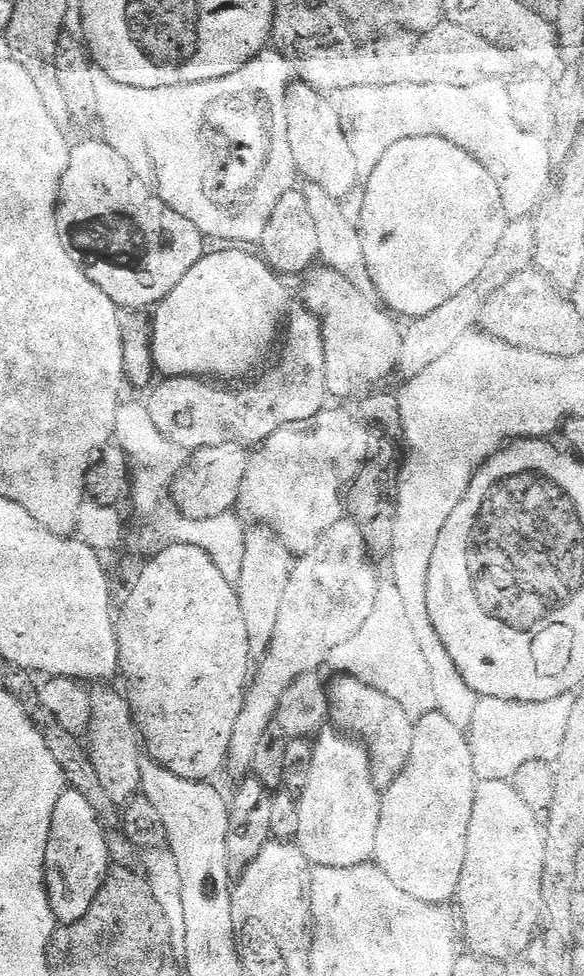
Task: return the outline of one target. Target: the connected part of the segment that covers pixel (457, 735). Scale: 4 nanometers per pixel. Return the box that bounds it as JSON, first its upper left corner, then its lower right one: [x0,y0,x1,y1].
[372,710,478,905]

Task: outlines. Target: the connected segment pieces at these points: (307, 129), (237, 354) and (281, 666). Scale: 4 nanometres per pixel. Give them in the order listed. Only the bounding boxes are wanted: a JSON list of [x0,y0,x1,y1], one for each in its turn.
[[282,82,358,198],[150,250,280,378],[227,518,379,778]]

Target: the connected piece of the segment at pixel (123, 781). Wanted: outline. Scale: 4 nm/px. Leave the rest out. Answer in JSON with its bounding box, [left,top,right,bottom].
[86,686,142,806]

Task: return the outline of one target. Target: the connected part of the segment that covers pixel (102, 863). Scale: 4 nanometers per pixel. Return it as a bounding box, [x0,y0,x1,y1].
[42,787,109,926]

